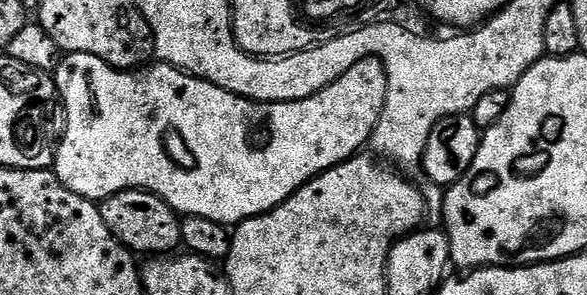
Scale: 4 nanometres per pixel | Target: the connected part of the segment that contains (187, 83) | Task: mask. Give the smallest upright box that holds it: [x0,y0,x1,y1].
[55,52,387,226]

